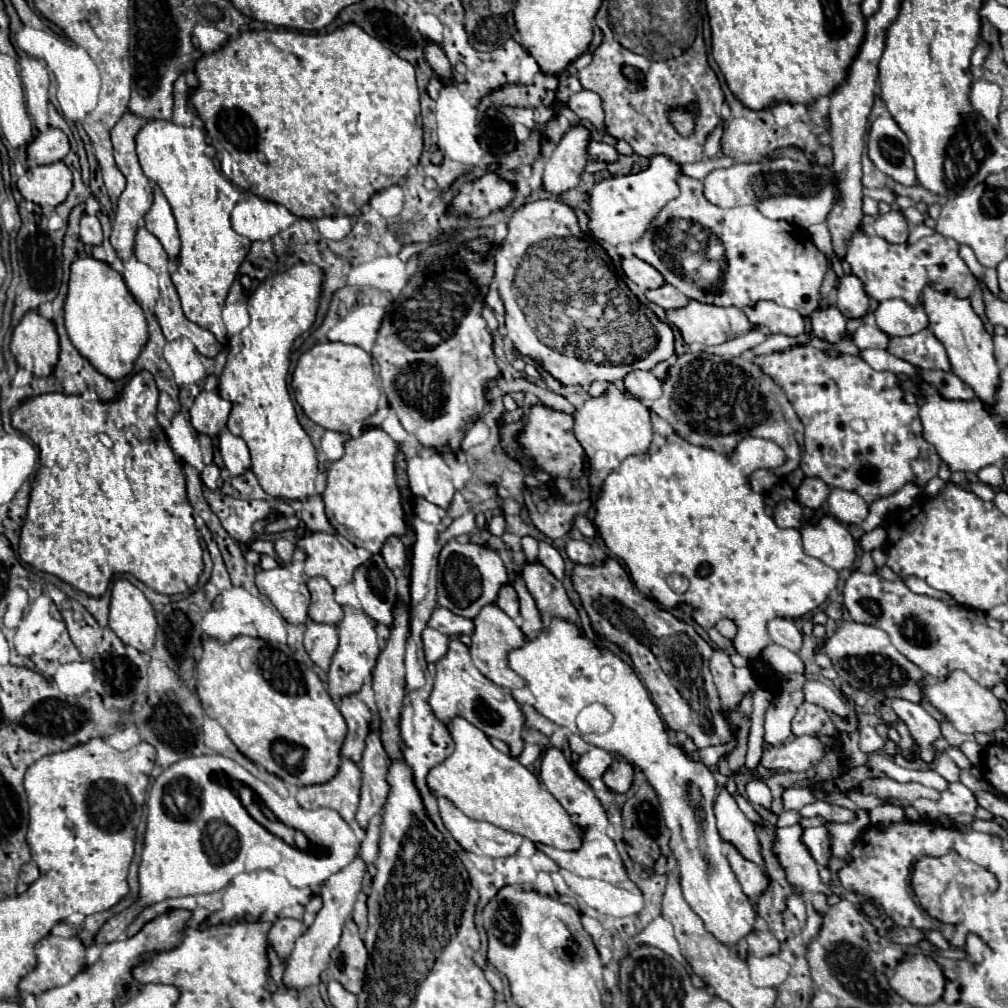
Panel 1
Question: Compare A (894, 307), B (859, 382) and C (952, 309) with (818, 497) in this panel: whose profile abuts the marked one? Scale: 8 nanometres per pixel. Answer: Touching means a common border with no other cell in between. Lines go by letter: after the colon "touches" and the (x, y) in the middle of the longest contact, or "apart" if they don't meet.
A: apart
B: touches (821, 480)
C: apart

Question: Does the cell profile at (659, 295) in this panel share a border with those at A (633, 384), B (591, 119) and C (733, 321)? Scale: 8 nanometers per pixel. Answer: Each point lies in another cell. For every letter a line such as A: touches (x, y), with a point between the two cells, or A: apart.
A: apart
B: apart
C: touches (679, 307)

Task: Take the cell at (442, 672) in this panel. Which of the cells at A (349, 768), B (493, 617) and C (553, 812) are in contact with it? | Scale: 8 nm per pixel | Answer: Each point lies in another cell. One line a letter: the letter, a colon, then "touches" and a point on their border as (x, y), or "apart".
A: apart
B: touches (480, 672)
C: touches (479, 728)

